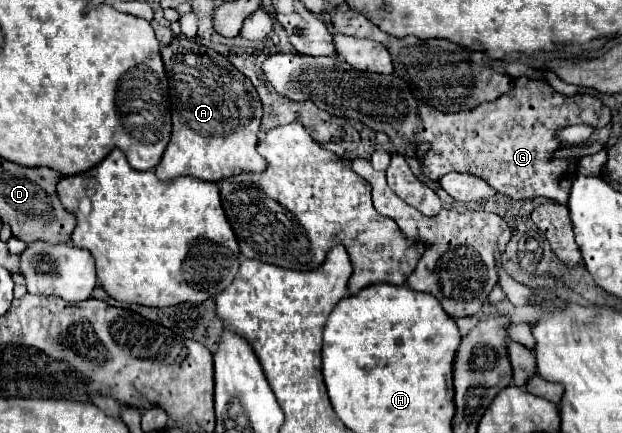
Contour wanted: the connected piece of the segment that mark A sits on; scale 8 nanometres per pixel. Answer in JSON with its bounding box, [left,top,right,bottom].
[154,38,266,182]

